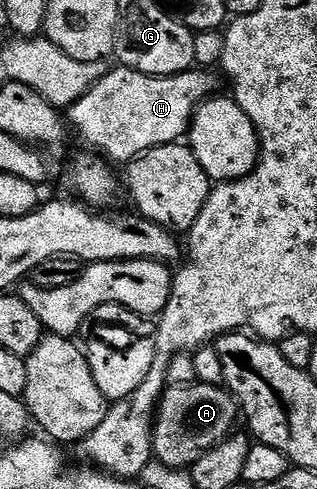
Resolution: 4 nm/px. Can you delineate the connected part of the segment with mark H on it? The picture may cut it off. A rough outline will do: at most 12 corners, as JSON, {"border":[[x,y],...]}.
{"border":[[116,66],[67,109],[109,161],[177,143],[208,70]]}

